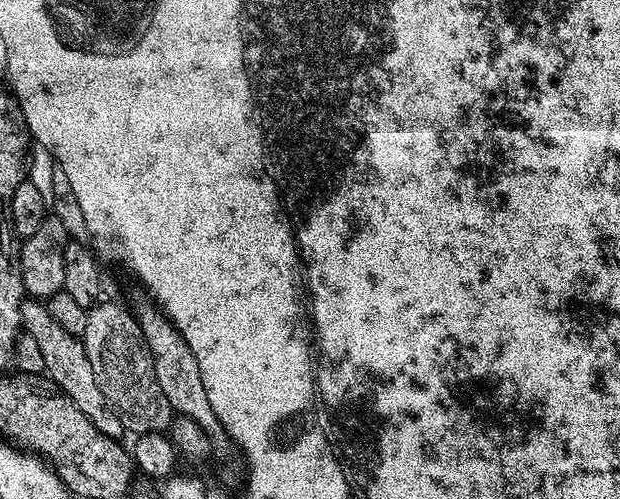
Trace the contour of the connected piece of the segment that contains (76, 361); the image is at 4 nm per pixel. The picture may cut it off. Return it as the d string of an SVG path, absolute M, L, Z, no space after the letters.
M24 300L22 319L24 320L23 332L30 334L42 351L42 359L46 362L44 373L52 376L52 381L56 384L53 386L65 397L68 397L74 403L74 407L78 407L78 411L82 411L82 415L86 415L86 419L90 419L90 423L94 423L94 427L98 427L98 431L102 435L115 439L123 438L126 430L122 419L118 419L118 415L114 415L114 411L106 403L106 399L98 387L98 379L94 379L94 367L90 367L90 359L86 359L83 340L70 335L70 331L66 331L59 323L54 323L54 319L50 319L47 304L41 303L39 300Z

